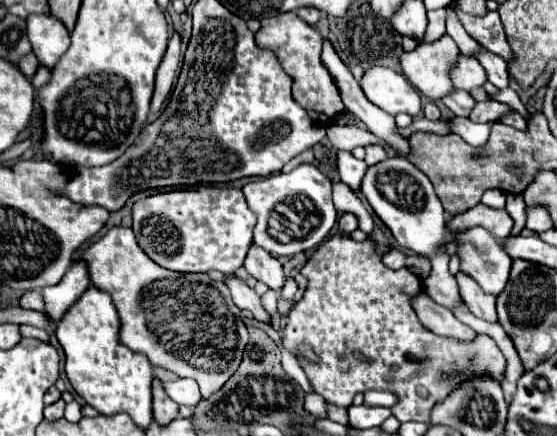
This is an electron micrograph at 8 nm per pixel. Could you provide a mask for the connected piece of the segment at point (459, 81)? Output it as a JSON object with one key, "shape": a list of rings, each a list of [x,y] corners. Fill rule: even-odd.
{"shape":[[[459,54],[459,62],[451,66],[451,82],[455,88],[471,90],[483,86],[487,82],[487,76],[475,58],[467,58],[465,54]]]}

